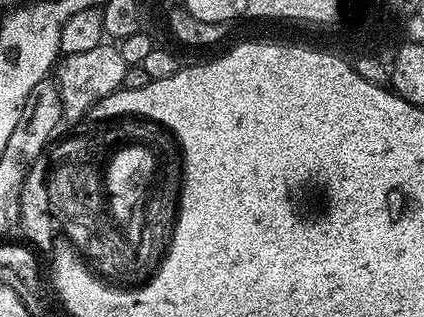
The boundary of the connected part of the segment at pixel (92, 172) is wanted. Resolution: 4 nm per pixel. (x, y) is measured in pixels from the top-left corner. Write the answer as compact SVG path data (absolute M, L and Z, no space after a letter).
M121 118L115 122L105 123L103 126L96 126L93 132L88 132L85 136L72 136L69 140L64 140L56 148L56 165L51 165L48 177L48 197L51 202L51 215L55 223L58 222L64 227L64 232L68 235L67 243L75 248L85 261L105 281L117 282L120 284L136 284L147 282L156 275L156 270L160 266L160 261L164 259L168 245L171 243L172 230L176 227L178 215L178 201L180 189L182 187L182 156L178 151L178 145L171 135L159 124L152 120L143 118Z

